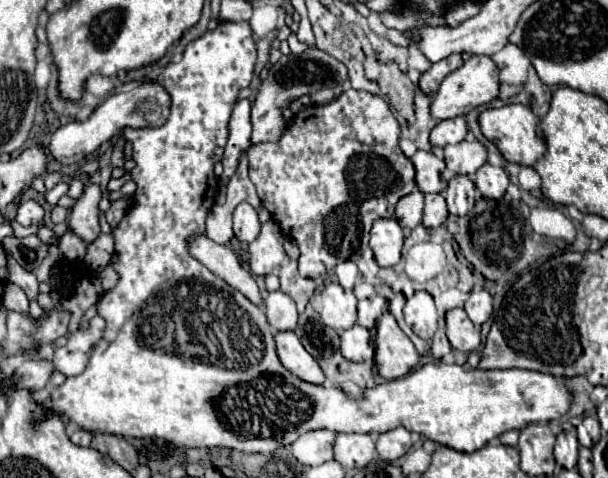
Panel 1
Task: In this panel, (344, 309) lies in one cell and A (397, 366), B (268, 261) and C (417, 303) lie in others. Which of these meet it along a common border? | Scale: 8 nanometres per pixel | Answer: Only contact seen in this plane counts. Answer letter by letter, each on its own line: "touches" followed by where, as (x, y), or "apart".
A: apart
B: apart
C: apart

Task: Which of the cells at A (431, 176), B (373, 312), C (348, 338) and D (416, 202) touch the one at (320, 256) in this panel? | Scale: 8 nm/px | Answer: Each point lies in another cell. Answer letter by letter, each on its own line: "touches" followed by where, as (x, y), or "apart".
A: touches (415, 173)
B: apart
C: apart
D: touches (403, 196)

